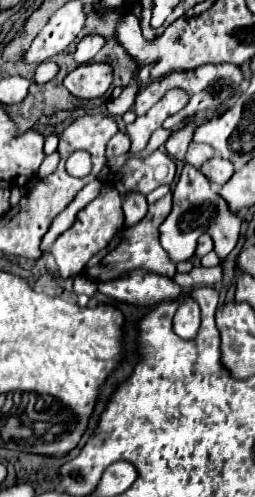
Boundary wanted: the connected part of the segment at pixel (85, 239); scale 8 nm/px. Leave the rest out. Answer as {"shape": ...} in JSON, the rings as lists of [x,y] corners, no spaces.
{"shape":[[[105,185],[101,189],[101,193],[89,203],[85,205],[79,213],[77,213],[77,219],[75,223],[57,237],[57,241],[53,243],[51,247],[51,253],[55,255],[55,261],[57,261],[57,267],[59,267],[59,275],[63,279],[71,279],[79,273],[83,273],[87,261],[91,257],[95,257],[101,249],[103,249],[103,243],[109,243],[115,233],[123,227],[123,209],[121,209],[121,193],[111,187],[111,185]]]}

